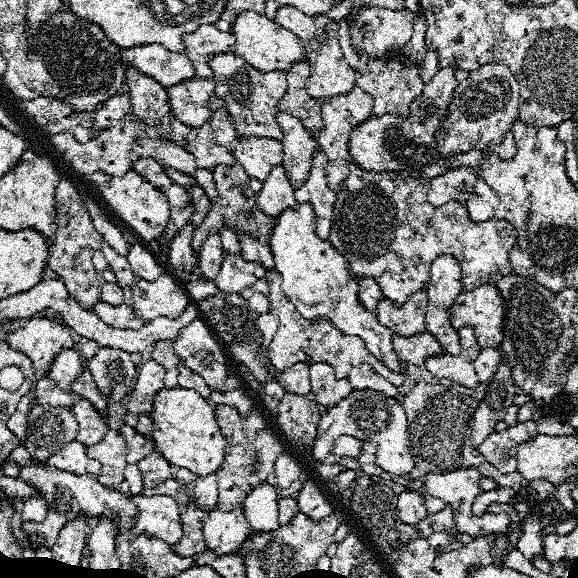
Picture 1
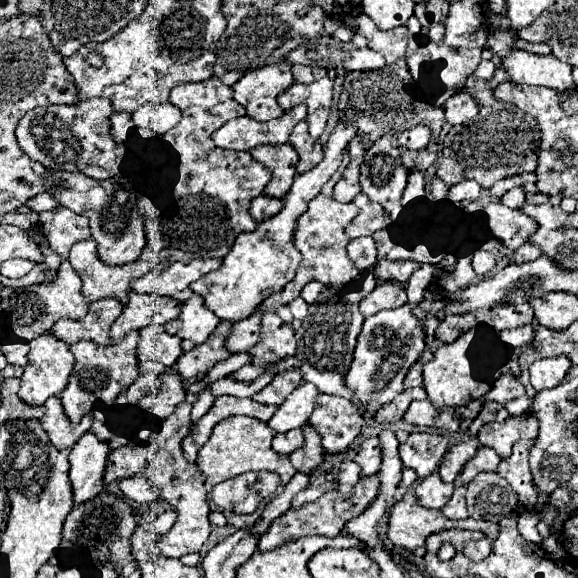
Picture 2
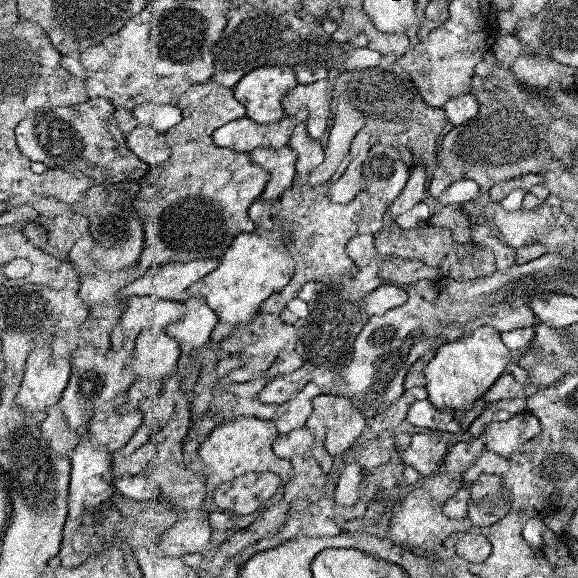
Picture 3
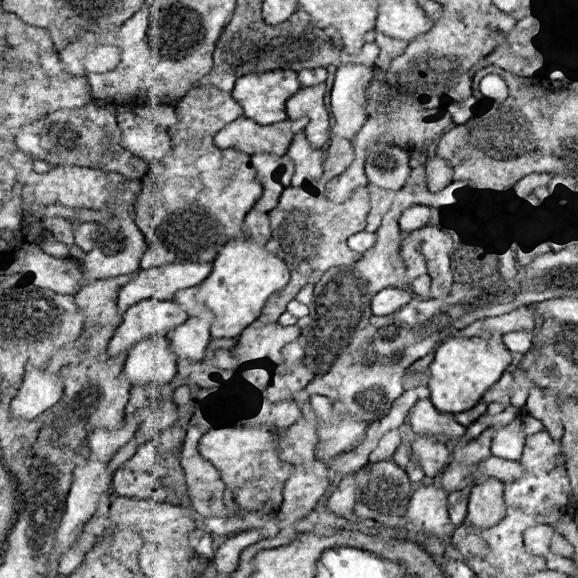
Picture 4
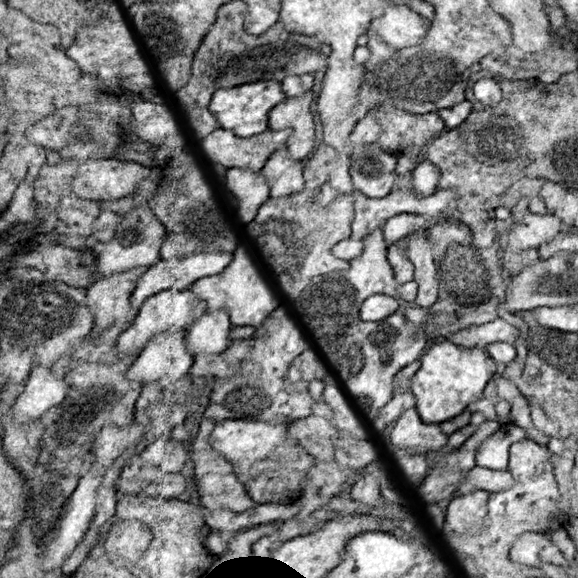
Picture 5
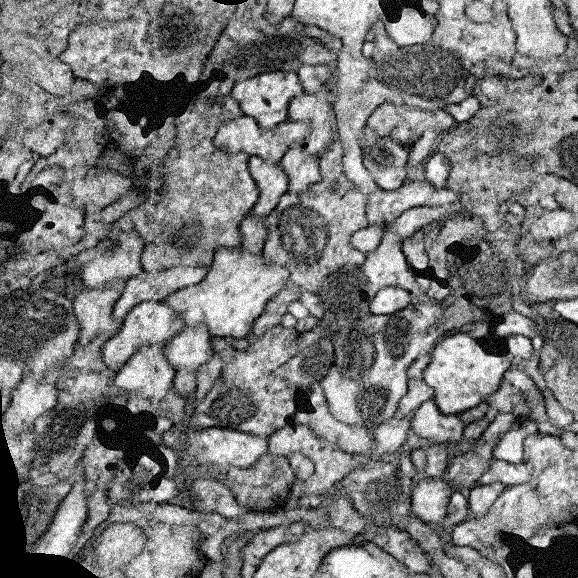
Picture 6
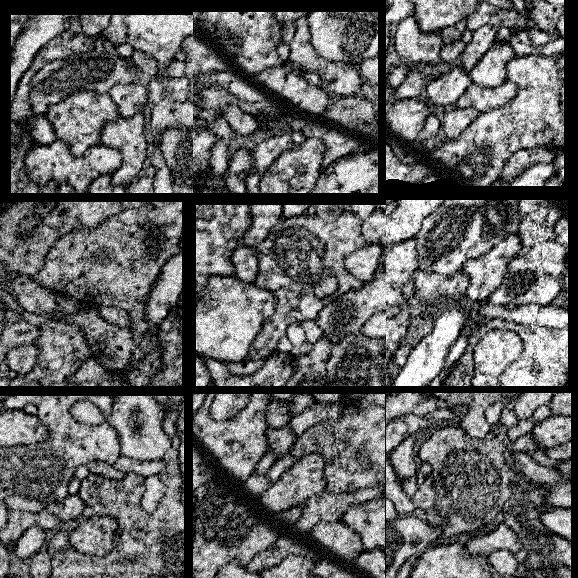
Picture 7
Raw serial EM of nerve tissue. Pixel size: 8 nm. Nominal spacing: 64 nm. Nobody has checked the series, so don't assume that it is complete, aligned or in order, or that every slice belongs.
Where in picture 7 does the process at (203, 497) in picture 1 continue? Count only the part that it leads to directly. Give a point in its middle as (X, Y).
(504, 563)

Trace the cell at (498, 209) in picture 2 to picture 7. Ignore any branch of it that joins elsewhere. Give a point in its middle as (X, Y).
(553, 431)

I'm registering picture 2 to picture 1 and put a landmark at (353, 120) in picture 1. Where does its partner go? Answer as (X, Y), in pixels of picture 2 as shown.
(102, 259)

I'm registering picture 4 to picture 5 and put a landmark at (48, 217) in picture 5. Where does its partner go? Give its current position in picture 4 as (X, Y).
(33, 225)

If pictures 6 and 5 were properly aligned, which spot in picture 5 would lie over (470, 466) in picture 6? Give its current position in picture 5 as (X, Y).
(450, 477)

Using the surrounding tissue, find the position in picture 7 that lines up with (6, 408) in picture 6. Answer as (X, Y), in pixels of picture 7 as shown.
(392, 207)

